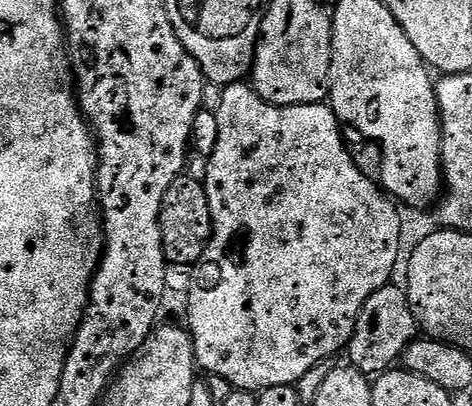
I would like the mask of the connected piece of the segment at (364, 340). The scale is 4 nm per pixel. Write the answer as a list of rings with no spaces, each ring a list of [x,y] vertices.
[[[387,285],[376,289],[358,314],[354,332],[348,344],[349,366],[363,371],[368,377],[377,377],[389,371],[401,358],[402,351],[419,334],[420,328],[408,305],[408,297],[401,286]]]

